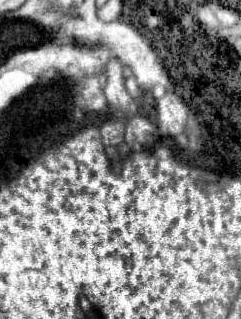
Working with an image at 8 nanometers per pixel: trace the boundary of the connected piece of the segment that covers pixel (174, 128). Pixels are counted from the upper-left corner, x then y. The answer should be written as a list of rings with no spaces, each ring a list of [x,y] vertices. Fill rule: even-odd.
[[[166,92],[156,100],[156,124],[162,136],[178,136],[184,130],[186,106],[178,94]]]

